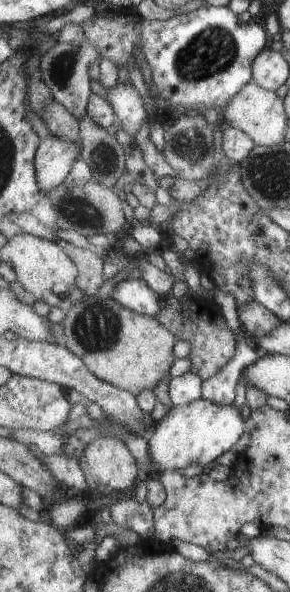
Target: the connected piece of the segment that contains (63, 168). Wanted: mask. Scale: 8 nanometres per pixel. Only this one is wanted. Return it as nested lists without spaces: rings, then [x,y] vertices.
[[[53,133],[40,140],[35,162],[44,195],[67,181],[82,151],[76,142],[68,142],[68,138],[58,138]]]

